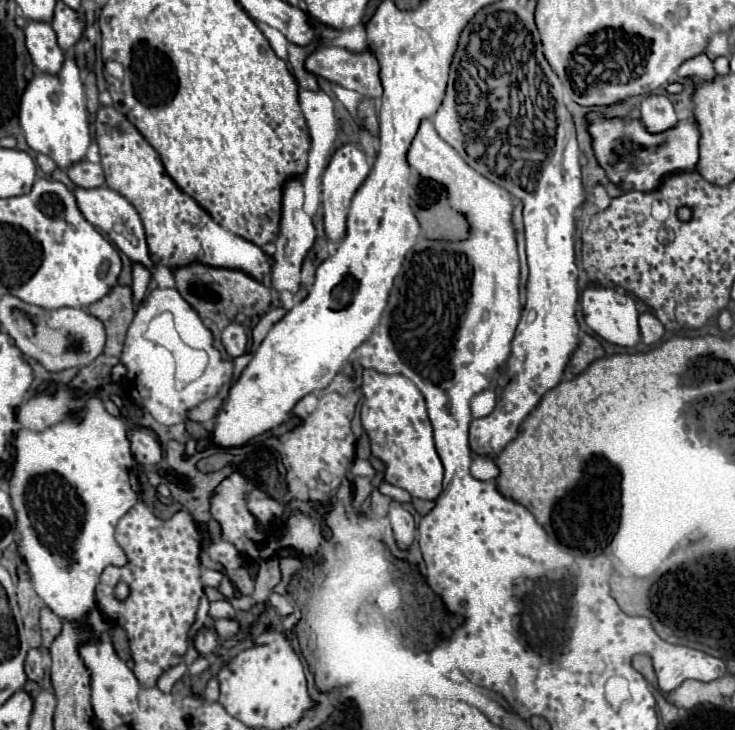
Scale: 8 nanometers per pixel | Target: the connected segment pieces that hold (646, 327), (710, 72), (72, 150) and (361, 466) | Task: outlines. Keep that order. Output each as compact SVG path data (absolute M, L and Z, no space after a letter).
M644 312L640 316L640 334L642 334L642 342L644 344L654 344L658 342L662 336L664 336L664 326L660 324L660 320L650 314L650 312Z
M706 52L686 60L678 70L678 76L680 78L692 78L692 76L700 76L700 78L706 78L706 80L712 80L716 76L714 68L712 68L712 60L706 56Z
M66 58L62 70L52 76L52 74L36 74L34 80L30 80L22 104L20 104L20 126L24 130L26 142L34 152L50 156L62 170L68 170L70 166L82 162L86 158L86 150L90 146L90 126L88 126L88 112L86 112L86 100L84 100L84 86L80 80L80 70L74 62L74 58Z
M356 460L352 464L352 474L354 476L368 476L368 478L372 478L372 472L374 472L374 468L368 464L368 460Z

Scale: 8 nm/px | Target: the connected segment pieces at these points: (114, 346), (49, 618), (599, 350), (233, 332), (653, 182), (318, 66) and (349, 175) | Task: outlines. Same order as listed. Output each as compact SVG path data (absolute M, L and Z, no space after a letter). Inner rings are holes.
M116 284L102 300L88 306L88 312L98 316L106 326L106 356L120 356L126 330L134 318L134 302L132 288Z
M44 606L40 610L40 628L42 628L42 640L44 640L44 646L52 644L52 640L60 634L62 630L62 620L48 608Z
M584 336L580 340L580 346L576 348L576 352L572 354L568 366L566 366L566 372L564 372L564 378L566 380L572 380L576 378L578 374L582 374L582 366L590 364L592 360L598 360L604 356L604 348L600 346L600 342L594 338L594 336ZM588 360L588 362L586 362Z
M230 322L224 332L222 332L222 344L224 348L228 350L228 354L232 358L236 356L242 356L246 352L246 344L248 344L248 336L246 336L246 330L236 324L236 322Z
M590 114L588 120L588 130L594 138L594 152L600 166L606 170L608 178L614 184L622 184L626 190L650 192L660 184L660 178L664 174L694 170L698 162L700 132L692 116L660 134L646 132L640 120L606 120L600 114Z
M338 46L318 48L308 56L306 70L344 88L356 90L366 98L378 100L382 96L378 60L370 50L354 54Z
M344 144L334 152L334 156L328 162L328 168L322 176L322 210L324 210L324 232L328 240L338 242L342 240L346 232L346 212L350 208L354 192L360 188L360 184L366 180L370 172L370 166L366 162L366 156L362 150L358 150L354 144Z

